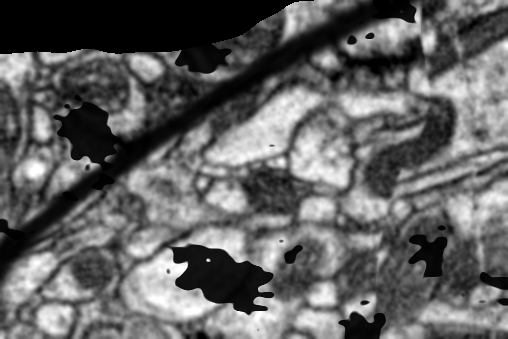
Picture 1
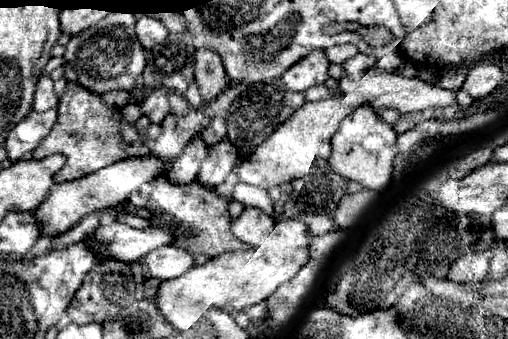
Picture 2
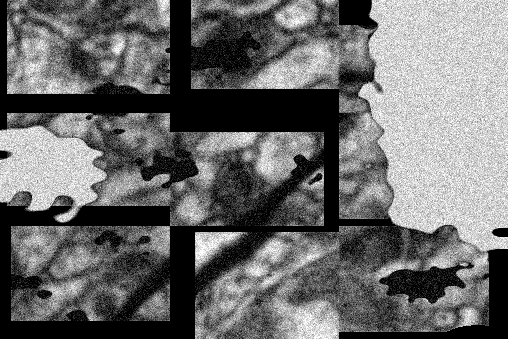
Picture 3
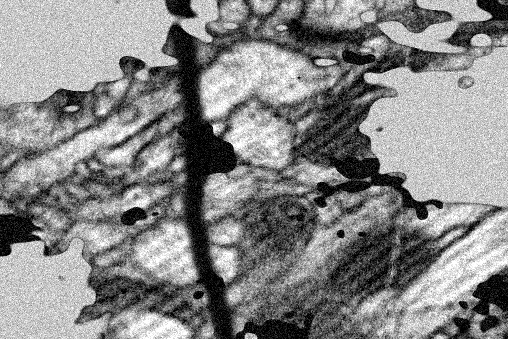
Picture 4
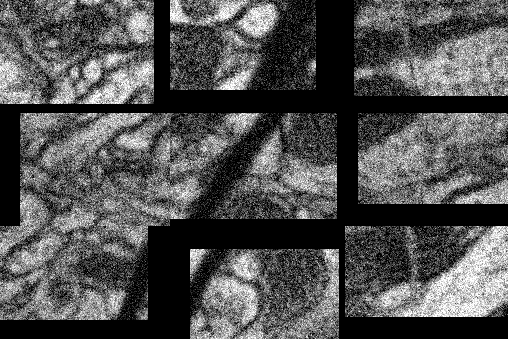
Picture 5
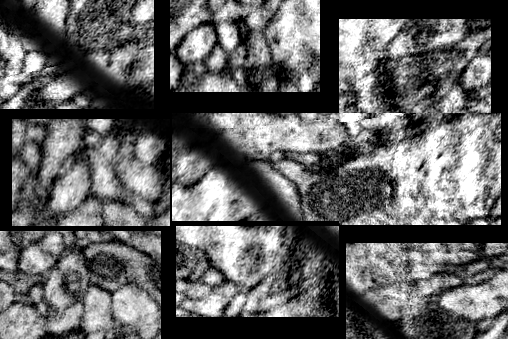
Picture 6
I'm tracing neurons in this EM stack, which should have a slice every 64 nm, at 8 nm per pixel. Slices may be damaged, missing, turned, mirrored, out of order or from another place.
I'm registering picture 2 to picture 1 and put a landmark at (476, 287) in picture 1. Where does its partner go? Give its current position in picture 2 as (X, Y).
(459, 259)

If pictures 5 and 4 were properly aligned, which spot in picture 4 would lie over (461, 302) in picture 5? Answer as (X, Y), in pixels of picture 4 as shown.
(425, 311)

